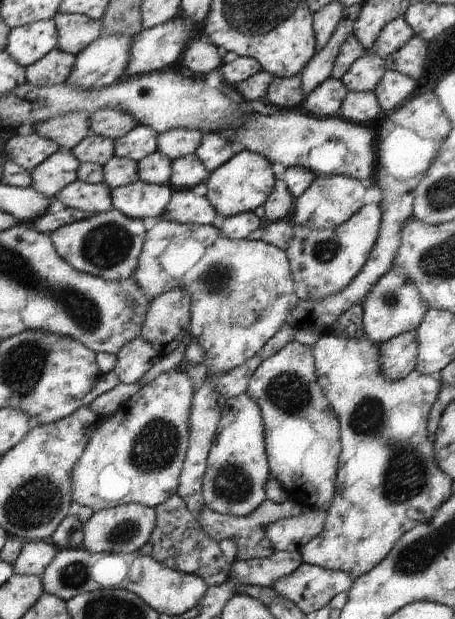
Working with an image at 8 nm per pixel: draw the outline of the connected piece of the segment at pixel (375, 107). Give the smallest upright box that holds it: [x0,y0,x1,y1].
[336,92,382,124]

